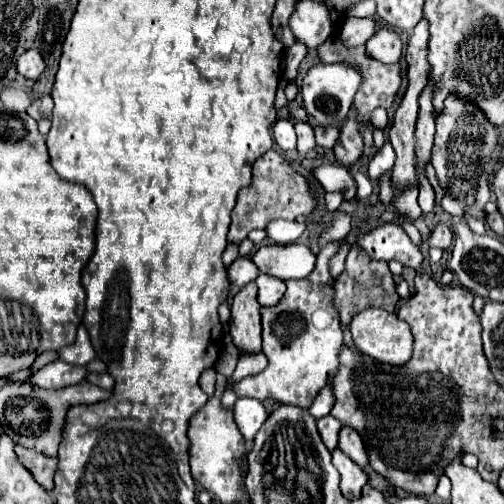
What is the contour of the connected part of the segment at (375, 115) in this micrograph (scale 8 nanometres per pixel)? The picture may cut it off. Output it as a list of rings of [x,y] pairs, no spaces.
[[[376,108],[372,112],[372,126],[376,130],[386,130],[386,126],[388,126],[388,114],[386,114],[384,108]]]

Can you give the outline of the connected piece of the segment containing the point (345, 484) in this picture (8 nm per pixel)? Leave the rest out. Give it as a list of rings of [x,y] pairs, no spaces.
[[[336,448],[332,452],[332,464],[336,466],[336,470],[342,476],[342,480],[340,480],[342,494],[346,498],[358,498],[360,492],[362,492],[362,488],[368,482],[368,474],[358,464],[354,464],[340,448]]]

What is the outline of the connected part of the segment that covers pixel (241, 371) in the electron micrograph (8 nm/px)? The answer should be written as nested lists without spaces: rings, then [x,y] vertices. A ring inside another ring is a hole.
[[[240,352],[240,358],[238,358],[238,366],[232,374],[232,380],[242,380],[250,374],[258,374],[266,368],[268,360],[264,356],[264,352]]]

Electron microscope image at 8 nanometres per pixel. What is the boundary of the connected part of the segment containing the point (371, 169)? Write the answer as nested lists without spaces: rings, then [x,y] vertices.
[[[386,142],[382,150],[376,152],[376,156],[370,160],[370,166],[368,166],[368,178],[378,184],[378,178],[384,176],[386,172],[390,172],[390,168],[394,166],[394,150],[392,150],[392,144]]]

